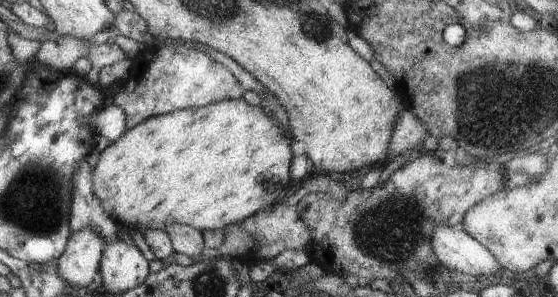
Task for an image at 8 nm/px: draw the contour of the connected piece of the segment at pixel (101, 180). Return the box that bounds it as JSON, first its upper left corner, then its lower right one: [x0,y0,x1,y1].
[91,98,293,233]

